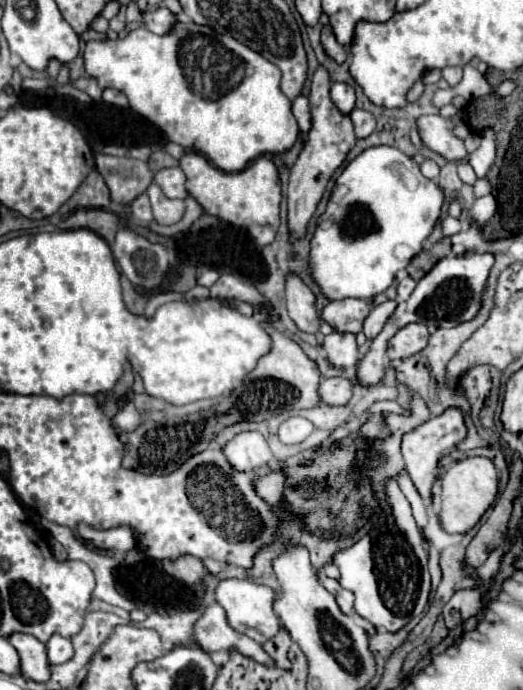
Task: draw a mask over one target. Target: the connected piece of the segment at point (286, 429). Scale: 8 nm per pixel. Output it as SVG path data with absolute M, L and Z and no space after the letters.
M292 416L280 424L278 438L282 444L300 444L312 434L312 430L314 430L312 422L308 422L306 418L300 418L300 416Z

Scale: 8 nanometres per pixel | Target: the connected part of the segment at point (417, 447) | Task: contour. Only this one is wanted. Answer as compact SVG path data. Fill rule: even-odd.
M448 408L442 416L430 418L428 422L420 424L418 428L414 428L412 432L402 436L404 464L406 464L406 470L408 470L412 482L414 482L414 486L420 492L422 498L426 498L428 494L434 492L434 486L438 482L438 478L436 478L438 460L442 456L446 456L448 452L452 452L456 448L456 442L464 440L464 436L466 436L466 426L464 426L464 420L462 420L462 412L458 408Z

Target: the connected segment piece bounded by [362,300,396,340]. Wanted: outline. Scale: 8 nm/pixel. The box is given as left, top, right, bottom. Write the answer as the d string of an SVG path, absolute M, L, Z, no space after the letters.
M388 300L388 302L384 302L380 306L374 306L370 310L368 318L364 320L364 330L362 330L368 340L372 340L372 338L376 338L380 334L384 322L390 318L390 314L392 314L394 308L396 308L396 302L394 300Z

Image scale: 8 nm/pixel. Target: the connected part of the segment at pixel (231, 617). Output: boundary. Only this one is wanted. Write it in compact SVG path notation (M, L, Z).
M238 578L220 580L214 590L214 598L224 608L228 624L240 634L256 640L258 644L266 642L268 638L272 638L272 634L276 634L276 630L280 630L280 620L272 610L272 594L274 592L268 586L254 584L252 580L238 580Z

